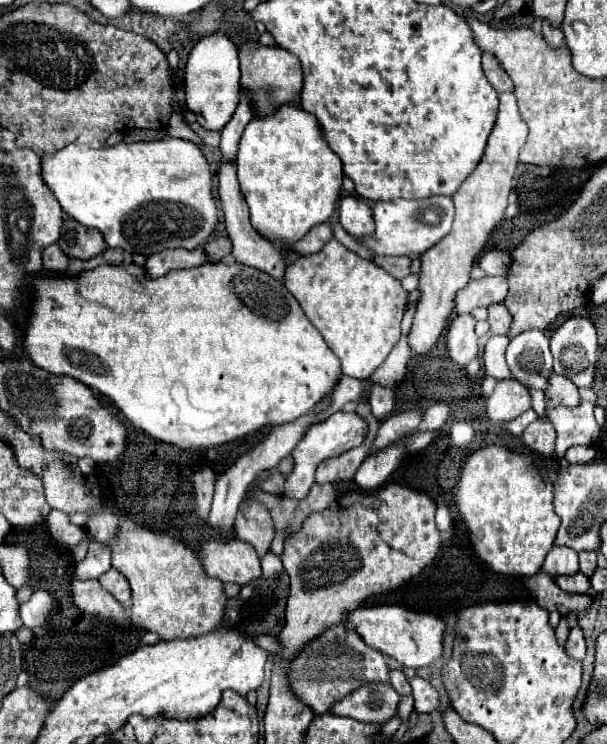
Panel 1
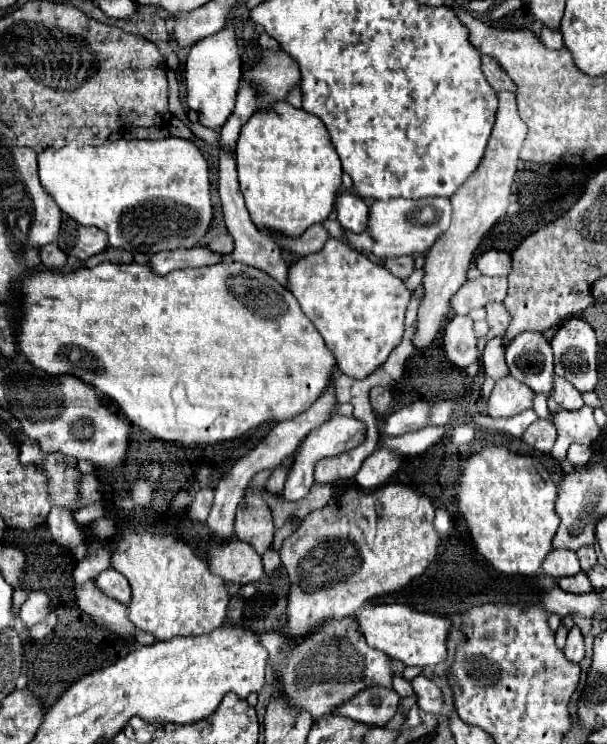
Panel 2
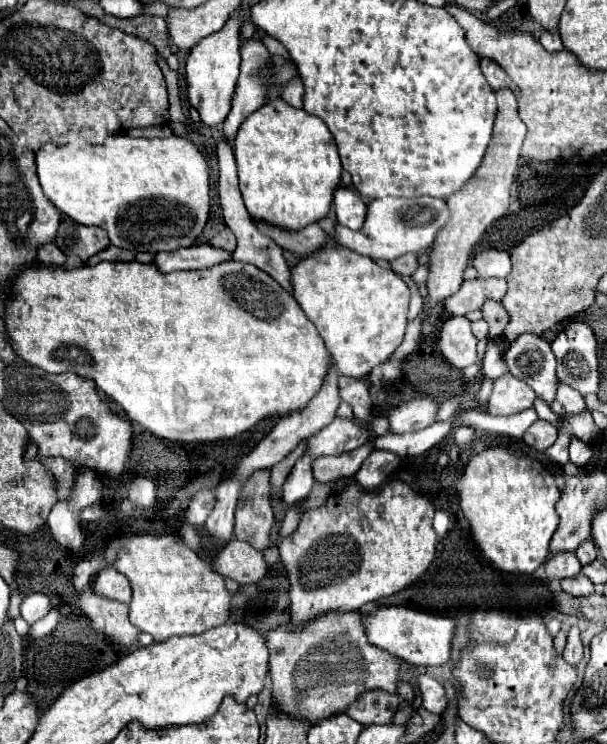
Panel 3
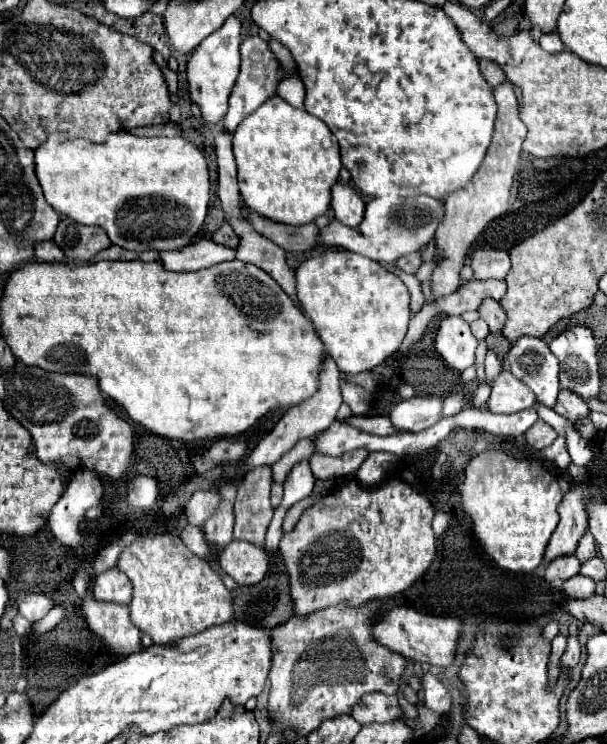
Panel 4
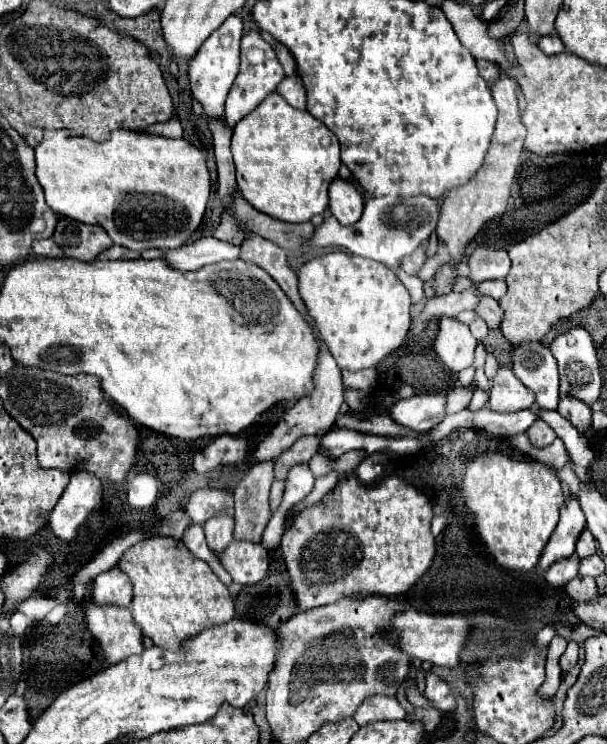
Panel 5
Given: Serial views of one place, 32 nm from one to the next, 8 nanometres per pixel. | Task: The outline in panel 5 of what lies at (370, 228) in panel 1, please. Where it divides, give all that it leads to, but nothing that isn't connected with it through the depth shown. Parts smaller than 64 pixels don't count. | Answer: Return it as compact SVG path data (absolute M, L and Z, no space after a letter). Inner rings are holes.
M336 178L330 186L330 212L344 226L352 226L362 218L364 198L352 182Z

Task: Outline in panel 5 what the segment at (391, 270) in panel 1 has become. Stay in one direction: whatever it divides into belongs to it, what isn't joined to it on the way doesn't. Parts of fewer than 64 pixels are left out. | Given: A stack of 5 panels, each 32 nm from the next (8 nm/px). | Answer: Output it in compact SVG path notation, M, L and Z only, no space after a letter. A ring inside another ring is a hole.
M422 244L416 252L412 252L410 256L406 256L402 262L400 262L400 268L404 270L404 272L408 272L408 274L418 274L418 270L422 268L422 264L424 264L424 260L426 260L426 246Z

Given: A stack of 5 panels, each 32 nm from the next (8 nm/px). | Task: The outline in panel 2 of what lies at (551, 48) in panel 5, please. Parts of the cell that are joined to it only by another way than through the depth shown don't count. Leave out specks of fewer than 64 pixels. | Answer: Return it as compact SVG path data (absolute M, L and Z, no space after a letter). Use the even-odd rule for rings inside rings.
M542 26L540 38L542 38L542 42L544 42L548 48L552 48L552 50L558 50L558 48L562 48L562 46L564 46L562 34L560 34L558 30L552 30L552 28L548 28L548 26Z

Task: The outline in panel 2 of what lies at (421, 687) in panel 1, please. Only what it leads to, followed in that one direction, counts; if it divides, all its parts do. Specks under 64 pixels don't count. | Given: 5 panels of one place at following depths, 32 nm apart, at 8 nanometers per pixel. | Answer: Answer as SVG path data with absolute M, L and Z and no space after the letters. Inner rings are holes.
M424 676L412 678L412 688L414 688L416 704L418 704L420 710L432 712L432 714L440 712L440 708L442 708L442 692L430 678L424 678Z

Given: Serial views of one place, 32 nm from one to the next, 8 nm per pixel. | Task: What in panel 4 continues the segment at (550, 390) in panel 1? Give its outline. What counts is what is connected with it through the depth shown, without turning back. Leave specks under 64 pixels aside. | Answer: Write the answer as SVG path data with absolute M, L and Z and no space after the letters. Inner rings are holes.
M562 388L558 392L558 400L556 400L554 412L558 412L560 416L564 416L568 420L576 420L580 416L588 416L590 414L586 402L576 392L572 392L568 388Z

